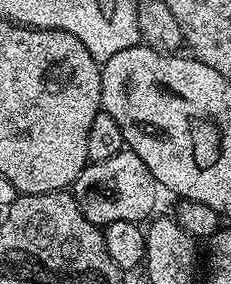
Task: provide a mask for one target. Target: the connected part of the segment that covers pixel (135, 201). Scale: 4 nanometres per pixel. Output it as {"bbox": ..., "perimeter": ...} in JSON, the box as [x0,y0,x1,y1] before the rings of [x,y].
{"bbox":[74,150,158,226],"perimeter":[[[131,150],[114,154],[114,158],[106,158],[106,162],[89,163],[74,185],[74,195],[82,214],[97,226],[110,222],[147,221],[157,211],[156,192],[158,185],[150,170],[146,170],[146,162]]]}

